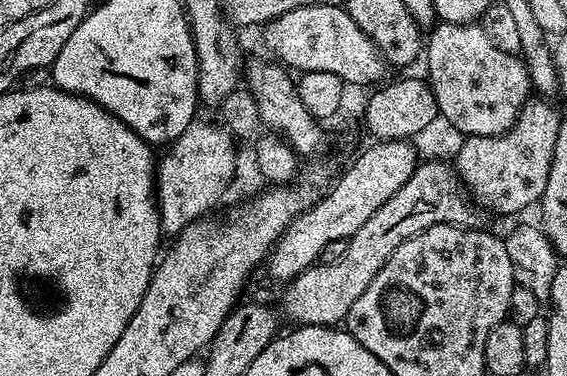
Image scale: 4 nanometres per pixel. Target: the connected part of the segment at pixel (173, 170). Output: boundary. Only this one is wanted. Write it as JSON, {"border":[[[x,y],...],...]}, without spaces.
{"border":[[[196,120],[177,136],[175,142],[166,147],[167,155],[157,162],[157,201],[159,204],[159,224],[164,235],[174,236],[186,226],[200,221],[223,198],[223,193],[231,186],[235,178],[235,145],[236,139],[230,130],[222,125],[214,126],[211,122]]]}

